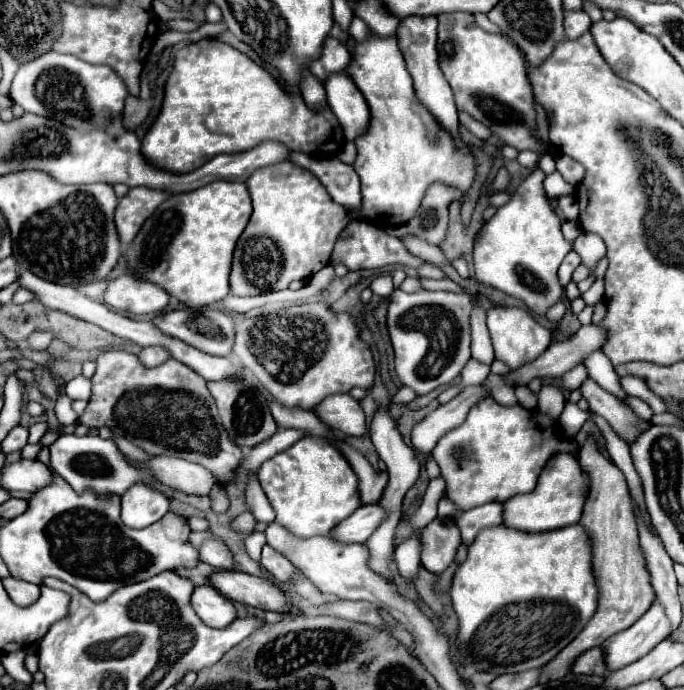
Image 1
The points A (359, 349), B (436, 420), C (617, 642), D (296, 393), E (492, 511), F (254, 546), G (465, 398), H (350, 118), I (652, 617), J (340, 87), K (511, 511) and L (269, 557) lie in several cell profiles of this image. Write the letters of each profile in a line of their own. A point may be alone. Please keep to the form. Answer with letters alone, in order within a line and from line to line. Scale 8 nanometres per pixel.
A D
B G
C I
E
F
H J
K
L

